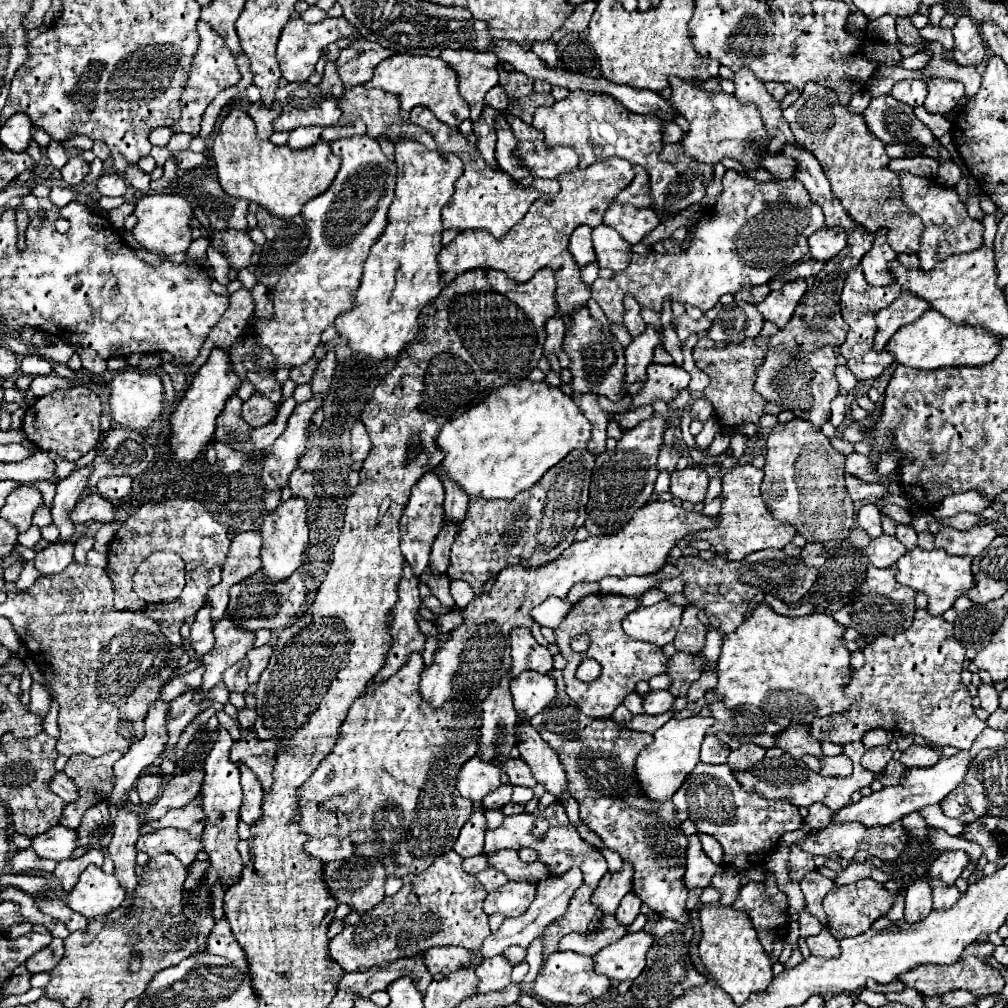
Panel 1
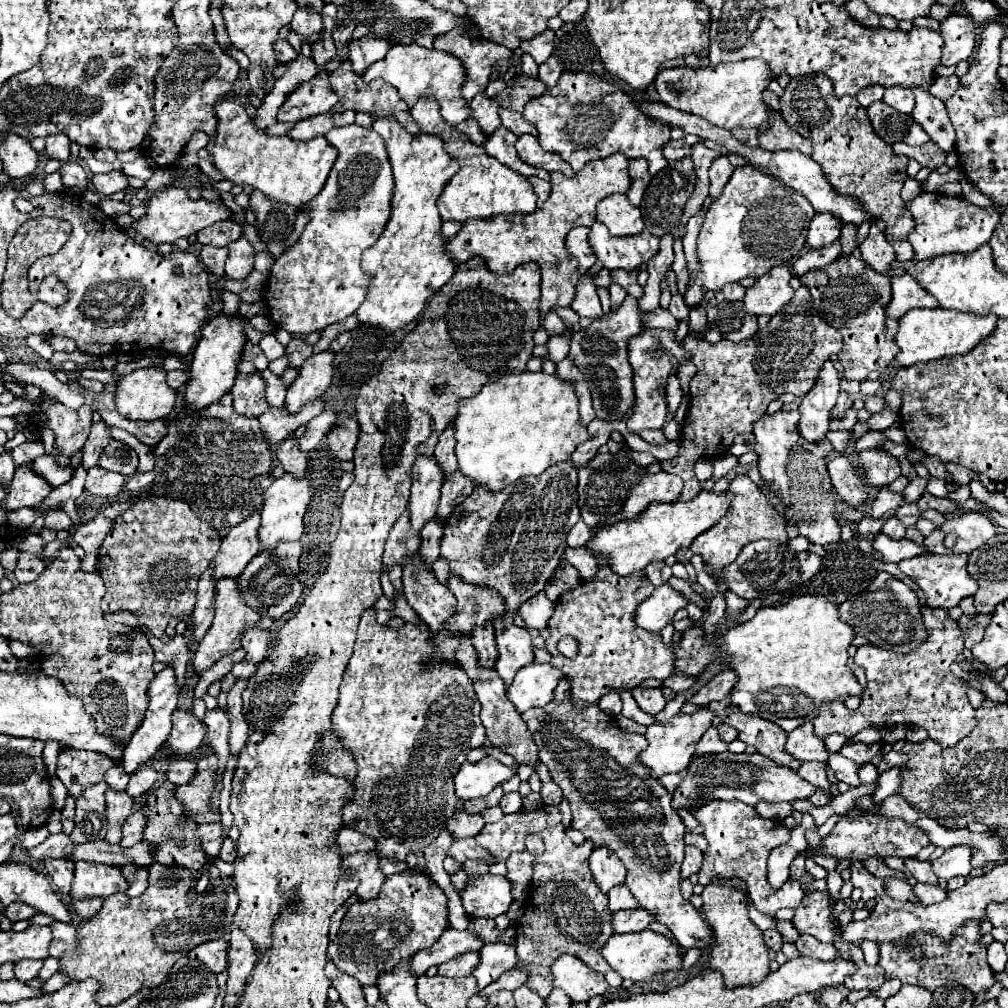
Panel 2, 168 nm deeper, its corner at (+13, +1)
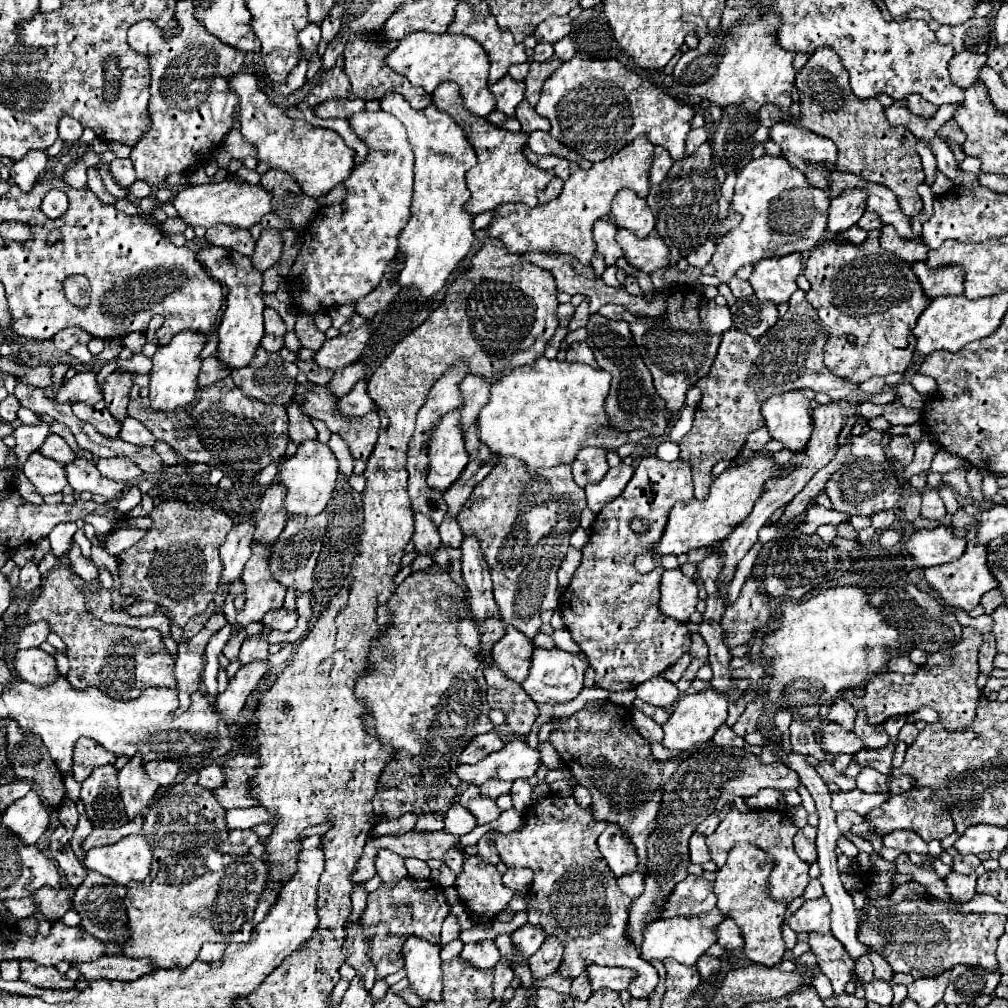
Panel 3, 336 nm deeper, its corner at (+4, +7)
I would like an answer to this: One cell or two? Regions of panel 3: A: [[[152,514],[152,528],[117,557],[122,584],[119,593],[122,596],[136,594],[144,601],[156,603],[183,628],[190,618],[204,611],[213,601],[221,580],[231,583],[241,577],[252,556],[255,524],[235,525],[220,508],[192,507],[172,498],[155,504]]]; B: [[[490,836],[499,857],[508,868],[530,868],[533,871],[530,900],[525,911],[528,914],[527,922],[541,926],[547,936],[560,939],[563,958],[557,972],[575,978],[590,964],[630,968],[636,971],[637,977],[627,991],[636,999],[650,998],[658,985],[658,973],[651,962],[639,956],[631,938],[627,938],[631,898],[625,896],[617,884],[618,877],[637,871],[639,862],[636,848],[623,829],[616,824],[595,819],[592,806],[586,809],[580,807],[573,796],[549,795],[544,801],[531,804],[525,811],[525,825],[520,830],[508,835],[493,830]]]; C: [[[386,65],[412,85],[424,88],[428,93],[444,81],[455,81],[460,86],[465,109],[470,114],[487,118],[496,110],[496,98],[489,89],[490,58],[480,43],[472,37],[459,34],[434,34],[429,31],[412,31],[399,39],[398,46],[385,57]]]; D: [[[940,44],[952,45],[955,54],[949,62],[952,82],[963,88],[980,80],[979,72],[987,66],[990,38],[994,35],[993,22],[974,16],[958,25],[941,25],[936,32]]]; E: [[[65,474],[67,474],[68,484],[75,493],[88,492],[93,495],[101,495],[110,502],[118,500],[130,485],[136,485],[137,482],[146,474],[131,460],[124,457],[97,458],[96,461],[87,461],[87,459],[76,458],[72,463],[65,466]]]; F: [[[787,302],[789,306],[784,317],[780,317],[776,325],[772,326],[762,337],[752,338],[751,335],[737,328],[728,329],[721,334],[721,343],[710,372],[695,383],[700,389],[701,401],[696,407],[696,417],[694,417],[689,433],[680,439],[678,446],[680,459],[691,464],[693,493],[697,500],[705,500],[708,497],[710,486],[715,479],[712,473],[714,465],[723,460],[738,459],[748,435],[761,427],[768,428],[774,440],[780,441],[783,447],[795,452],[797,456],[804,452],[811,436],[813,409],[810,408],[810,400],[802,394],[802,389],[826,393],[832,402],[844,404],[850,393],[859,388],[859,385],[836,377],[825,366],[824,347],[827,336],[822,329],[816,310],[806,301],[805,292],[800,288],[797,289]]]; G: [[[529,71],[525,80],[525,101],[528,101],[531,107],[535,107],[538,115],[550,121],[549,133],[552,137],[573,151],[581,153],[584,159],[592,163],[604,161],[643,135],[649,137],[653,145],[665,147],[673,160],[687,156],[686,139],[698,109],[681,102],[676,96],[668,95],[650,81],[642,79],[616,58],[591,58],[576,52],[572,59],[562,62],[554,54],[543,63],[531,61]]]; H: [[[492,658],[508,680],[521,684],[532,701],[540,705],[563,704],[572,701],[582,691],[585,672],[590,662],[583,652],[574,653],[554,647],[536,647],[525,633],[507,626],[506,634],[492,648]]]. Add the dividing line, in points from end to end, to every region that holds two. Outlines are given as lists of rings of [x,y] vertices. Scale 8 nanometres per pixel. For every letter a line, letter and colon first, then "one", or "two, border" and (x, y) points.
A: two, border (235, 526), (225, 535), (223, 543), (219, 547), (221, 579)
B: two, border (608, 824), (597, 837), (596, 845), (608, 868), (617, 877)
C: one
D: two, border (955, 54), (964, 50), (985, 54)
E: two, border (96, 461), (95, 466), (103, 476), (113, 480), (127, 481), (130, 484)
F: two, border (800, 390), (789, 390), (772, 395), (760, 406), (759, 410), (765, 426)
G: two, border (562, 62), (544, 81), (535, 106)
H: two, border (535, 646), (531, 653), (527, 677), (521, 684)

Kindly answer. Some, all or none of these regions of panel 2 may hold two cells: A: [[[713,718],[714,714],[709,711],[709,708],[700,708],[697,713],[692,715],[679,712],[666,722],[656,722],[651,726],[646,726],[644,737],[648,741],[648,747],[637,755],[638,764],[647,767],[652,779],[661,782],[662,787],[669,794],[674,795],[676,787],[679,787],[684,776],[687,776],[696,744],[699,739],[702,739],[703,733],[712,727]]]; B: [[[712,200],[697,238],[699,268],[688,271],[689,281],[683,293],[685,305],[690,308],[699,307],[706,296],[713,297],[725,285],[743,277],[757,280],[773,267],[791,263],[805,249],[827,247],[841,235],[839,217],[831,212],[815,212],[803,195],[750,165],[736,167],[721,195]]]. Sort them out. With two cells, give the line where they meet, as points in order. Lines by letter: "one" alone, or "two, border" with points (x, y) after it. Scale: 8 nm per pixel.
A: two, border (687, 770), (671, 771), (658, 780)
B: two, border (816, 212), (808, 222), (804, 241), (806, 248)

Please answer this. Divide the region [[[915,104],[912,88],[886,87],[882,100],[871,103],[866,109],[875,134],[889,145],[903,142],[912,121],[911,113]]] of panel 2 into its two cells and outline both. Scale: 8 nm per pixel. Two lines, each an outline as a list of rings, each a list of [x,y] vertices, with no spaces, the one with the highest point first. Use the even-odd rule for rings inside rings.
[[[903,86],[886,87],[882,101],[895,110],[909,116],[911,116],[916,104],[912,88]]]
[[[875,101],[866,109],[869,122],[876,135],[892,145],[903,142],[912,121],[911,116],[895,110],[884,101]]]

